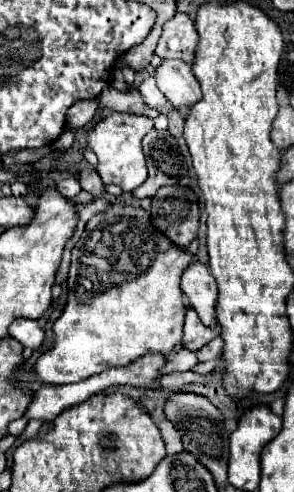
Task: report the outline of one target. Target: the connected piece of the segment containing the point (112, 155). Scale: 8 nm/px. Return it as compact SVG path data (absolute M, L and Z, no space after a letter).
M113 112L99 124L95 124L95 128L89 132L89 146L99 158L97 174L101 176L103 184L117 184L123 192L133 192L137 186L145 182L147 166L141 150L141 140L151 128L153 128L151 118L139 114L121 114L121 112Z

